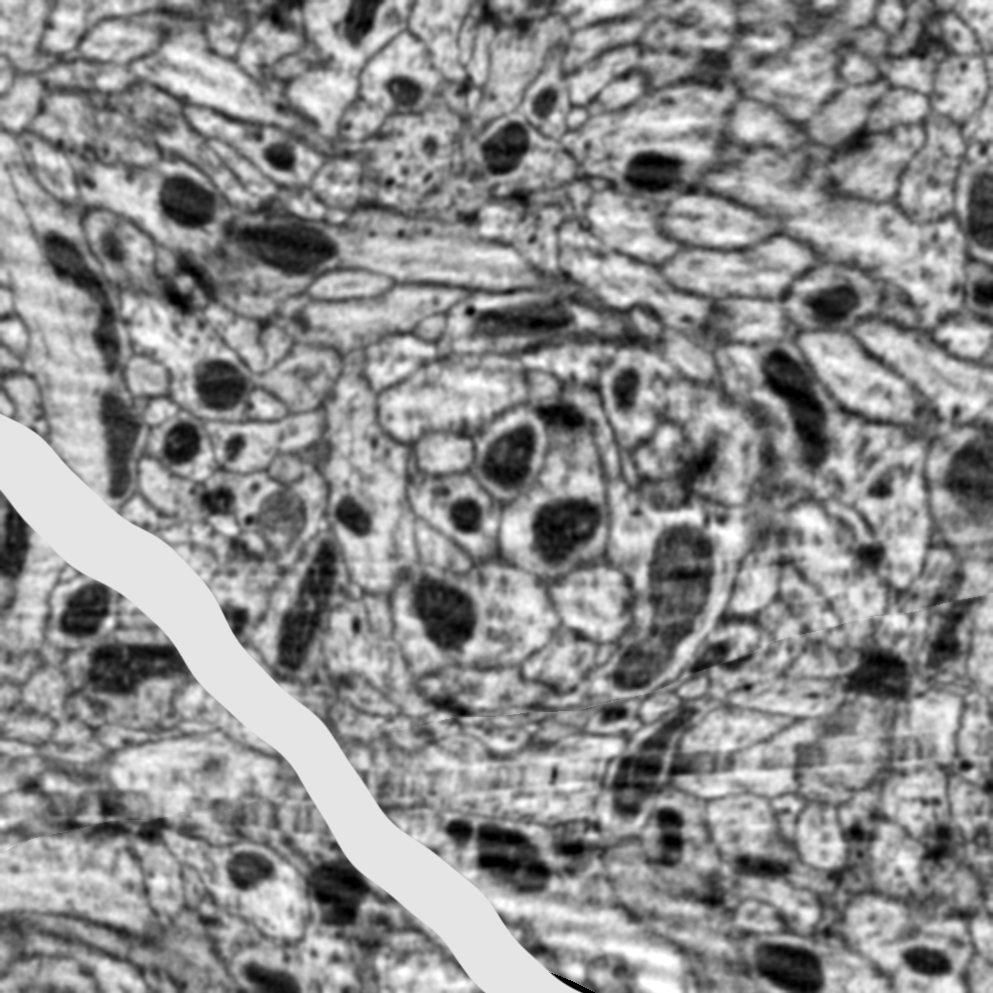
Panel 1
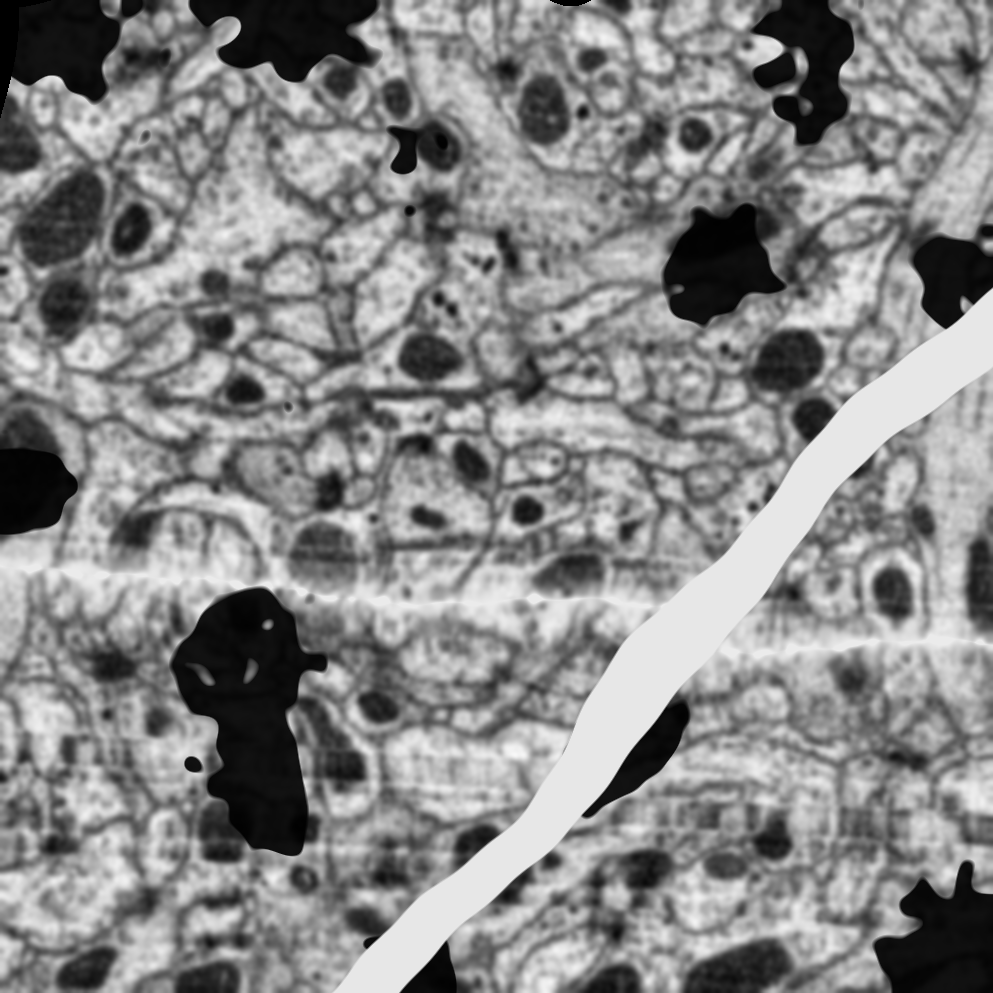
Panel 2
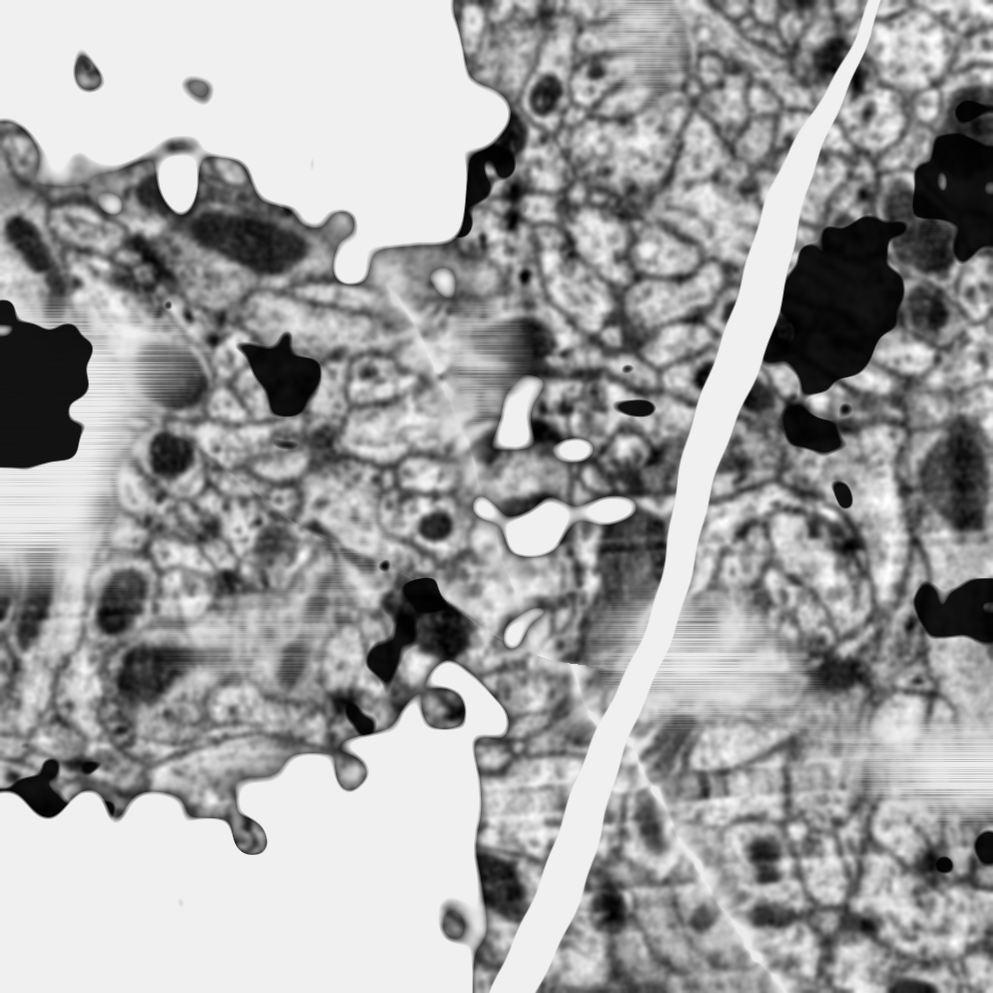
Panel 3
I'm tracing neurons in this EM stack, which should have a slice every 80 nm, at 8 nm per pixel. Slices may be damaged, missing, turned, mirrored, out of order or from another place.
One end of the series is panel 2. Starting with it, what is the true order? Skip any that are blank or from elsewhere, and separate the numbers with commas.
2, 3, 1

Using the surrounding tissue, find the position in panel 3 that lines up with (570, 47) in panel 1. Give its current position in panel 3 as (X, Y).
(570, 48)

